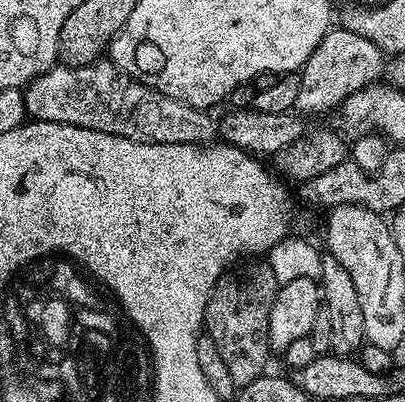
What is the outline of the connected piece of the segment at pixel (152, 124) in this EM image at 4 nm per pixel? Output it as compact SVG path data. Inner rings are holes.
M101 59L86 67L70 68L57 64L38 76L24 90L24 106L33 120L78 126L103 131L136 142L174 143L175 145L208 145L218 135L218 125L209 112L190 107L181 100L154 91L126 76L110 59Z

